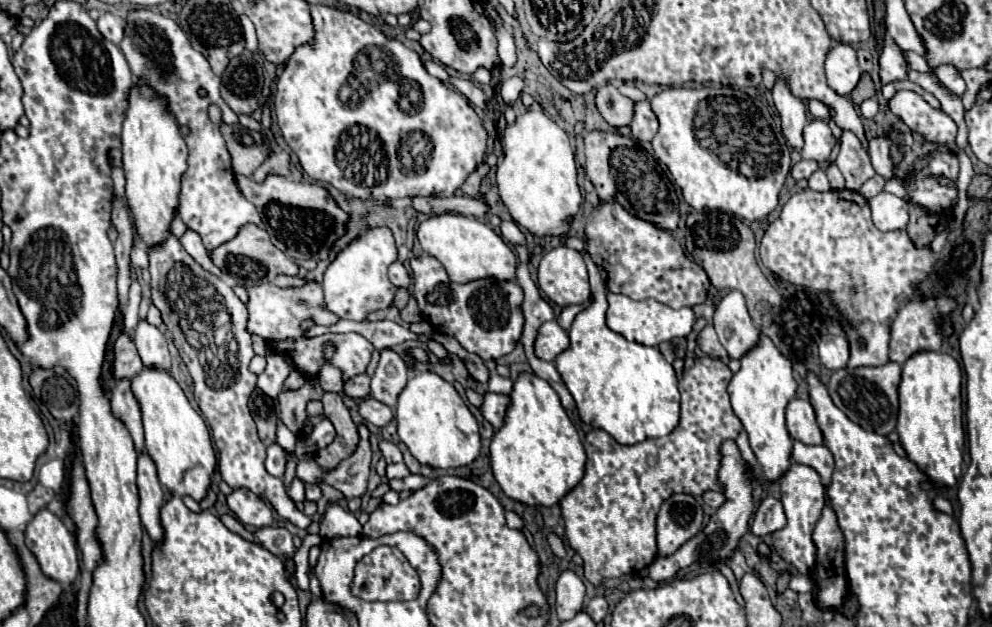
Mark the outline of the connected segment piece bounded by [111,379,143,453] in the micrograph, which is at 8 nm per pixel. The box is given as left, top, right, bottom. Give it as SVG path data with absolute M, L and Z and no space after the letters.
M119 379L111 391L111 409L113 415L117 415L125 427L129 429L137 453L143 451L143 425L141 425L141 409L137 405L137 399L133 397L131 379Z

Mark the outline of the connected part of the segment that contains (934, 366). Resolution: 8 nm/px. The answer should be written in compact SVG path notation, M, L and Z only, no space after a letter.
M921 351L903 363L899 383L899 421L897 433L907 457L925 471L933 485L955 485L961 477L965 431L963 431L963 399L961 399L961 367L947 353Z

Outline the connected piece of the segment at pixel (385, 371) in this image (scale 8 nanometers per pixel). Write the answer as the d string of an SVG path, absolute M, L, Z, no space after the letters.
M383 349L371 381L371 387L375 387L371 395L377 401L393 407L405 383L407 383L407 367L403 357L393 349Z

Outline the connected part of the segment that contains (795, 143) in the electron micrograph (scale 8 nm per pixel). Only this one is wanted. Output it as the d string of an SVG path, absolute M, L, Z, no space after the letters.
M777 79L775 87L773 87L773 101L775 101L775 107L779 111L779 117L781 117L781 129L783 129L783 135L785 139L789 141L789 145L795 149L795 151L801 151L803 149L803 137L801 137L801 131L807 123L807 107L801 99L793 97L785 85L785 81Z

